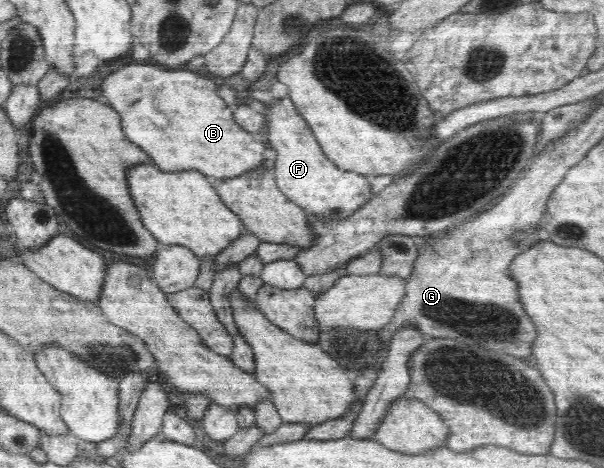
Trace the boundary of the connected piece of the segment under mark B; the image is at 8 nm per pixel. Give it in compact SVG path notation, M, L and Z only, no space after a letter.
M126 64L102 82L104 101L120 115L126 138L144 150L152 164L165 172L198 170L212 181L238 178L263 167L262 152L266 149L233 119L234 113L217 93L217 88L212 80L190 70L164 70L152 64Z

